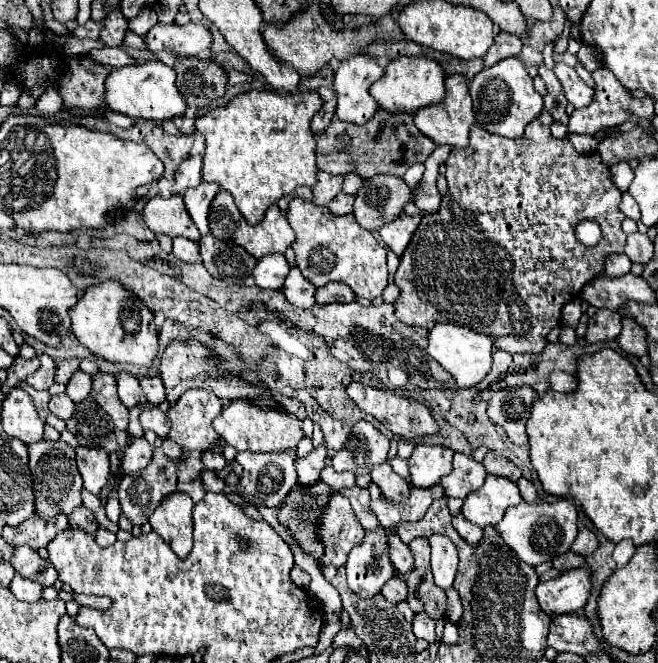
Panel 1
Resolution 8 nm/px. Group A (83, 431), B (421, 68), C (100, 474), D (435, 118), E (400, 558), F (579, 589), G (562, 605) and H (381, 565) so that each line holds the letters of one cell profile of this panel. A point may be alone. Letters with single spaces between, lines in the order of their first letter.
A
B
C
D
E
F G
H

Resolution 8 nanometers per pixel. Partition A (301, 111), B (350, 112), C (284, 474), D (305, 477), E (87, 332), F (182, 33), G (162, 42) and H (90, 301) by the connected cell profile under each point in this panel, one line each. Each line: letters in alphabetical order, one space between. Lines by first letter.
A
B
C
D
E H
F G

